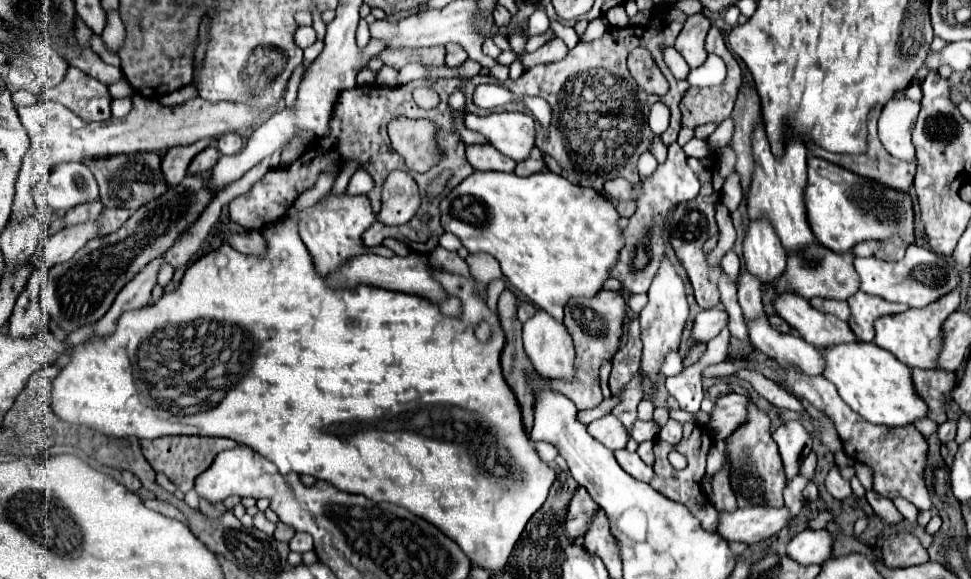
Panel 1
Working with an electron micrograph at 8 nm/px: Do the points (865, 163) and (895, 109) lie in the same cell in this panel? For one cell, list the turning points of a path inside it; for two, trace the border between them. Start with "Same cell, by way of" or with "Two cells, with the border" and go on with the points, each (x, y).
Two cells, with the border (883, 105), (882, 111), (879, 115), (879, 120), (877, 121), (877, 133), (880, 142), (884, 145), (884, 148), (894, 158), (906, 162), (916, 160)

